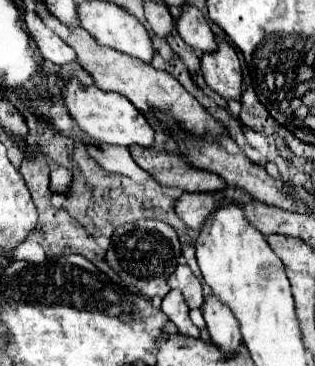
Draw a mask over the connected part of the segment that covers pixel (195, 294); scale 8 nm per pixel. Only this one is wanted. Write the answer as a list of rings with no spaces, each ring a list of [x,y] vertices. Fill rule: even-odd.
[[[179,264],[175,272],[167,278],[167,284],[171,288],[177,288],[183,292],[185,302],[189,308],[201,308],[203,304],[203,288],[201,282],[195,278],[191,268],[187,264]]]

